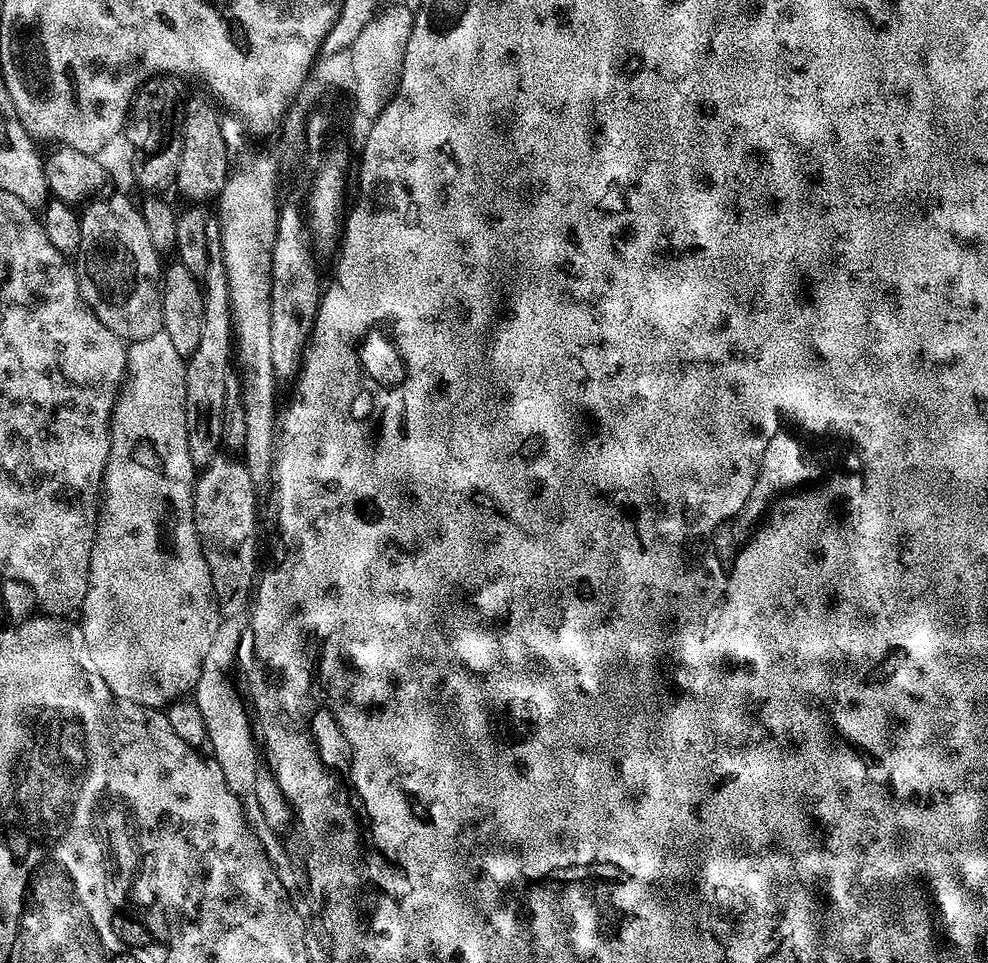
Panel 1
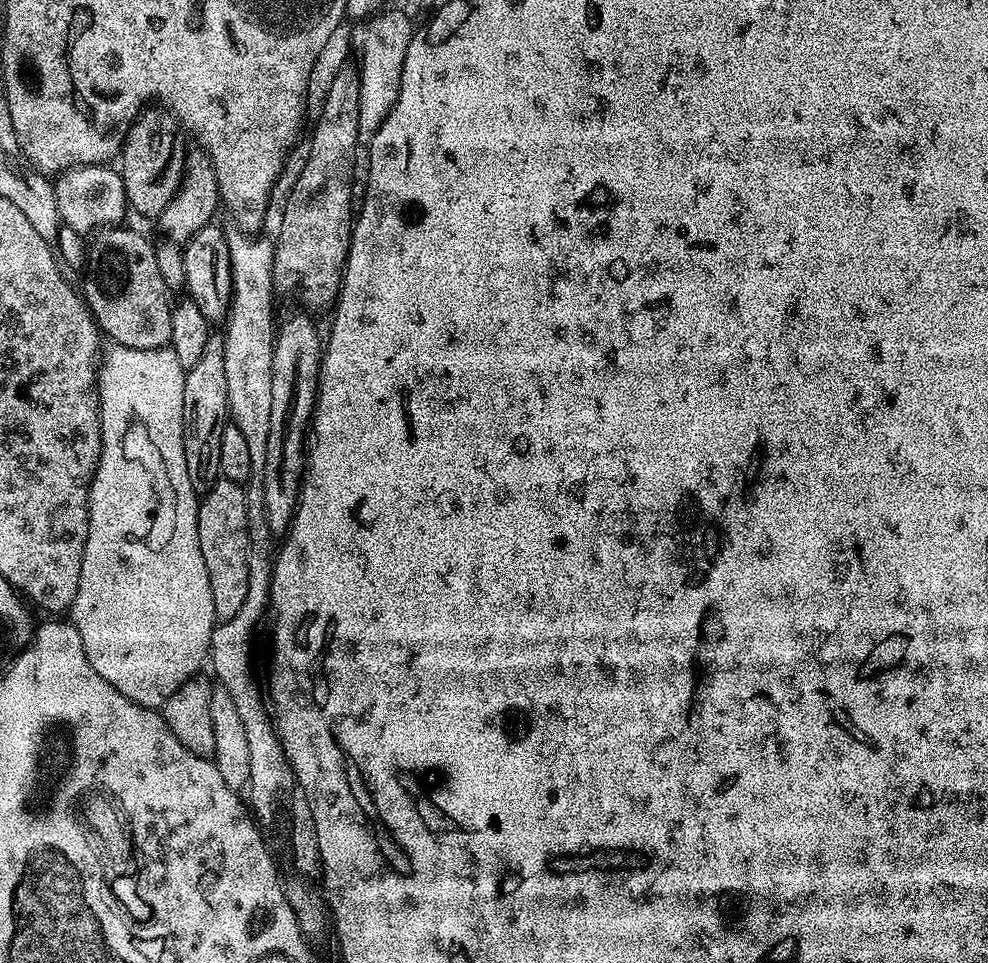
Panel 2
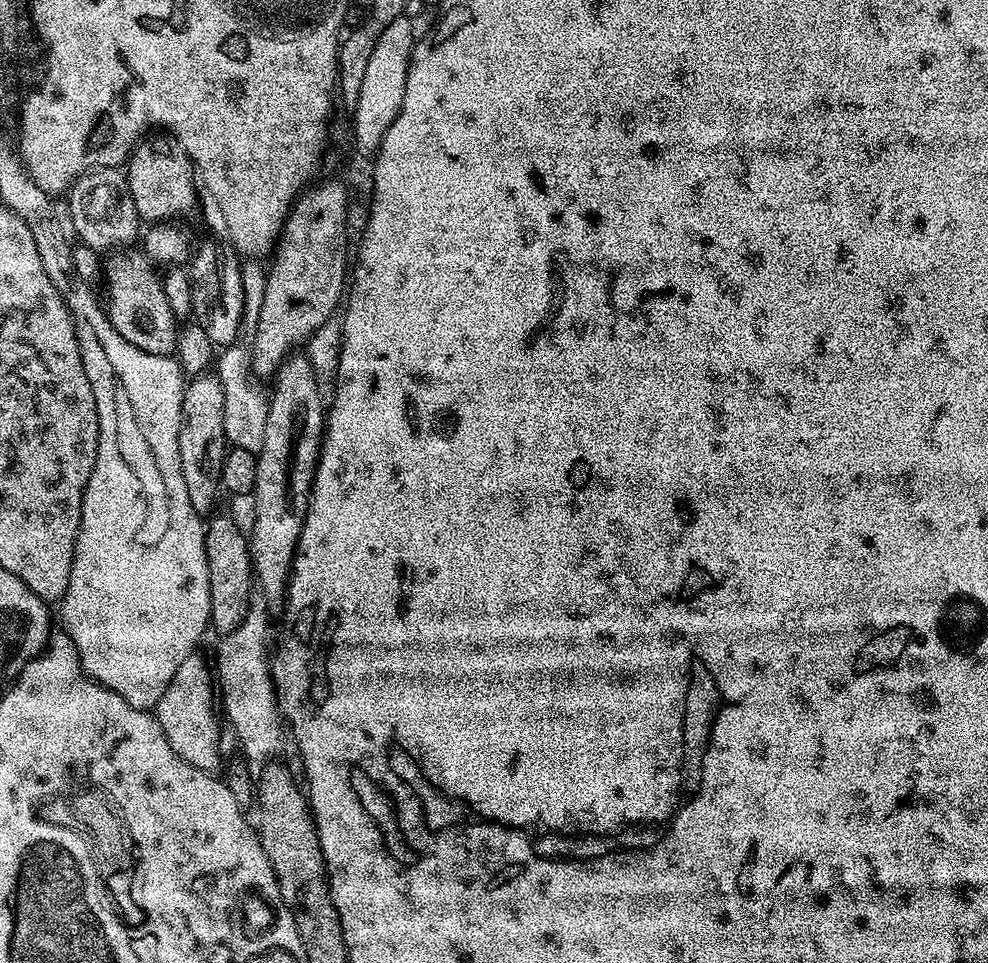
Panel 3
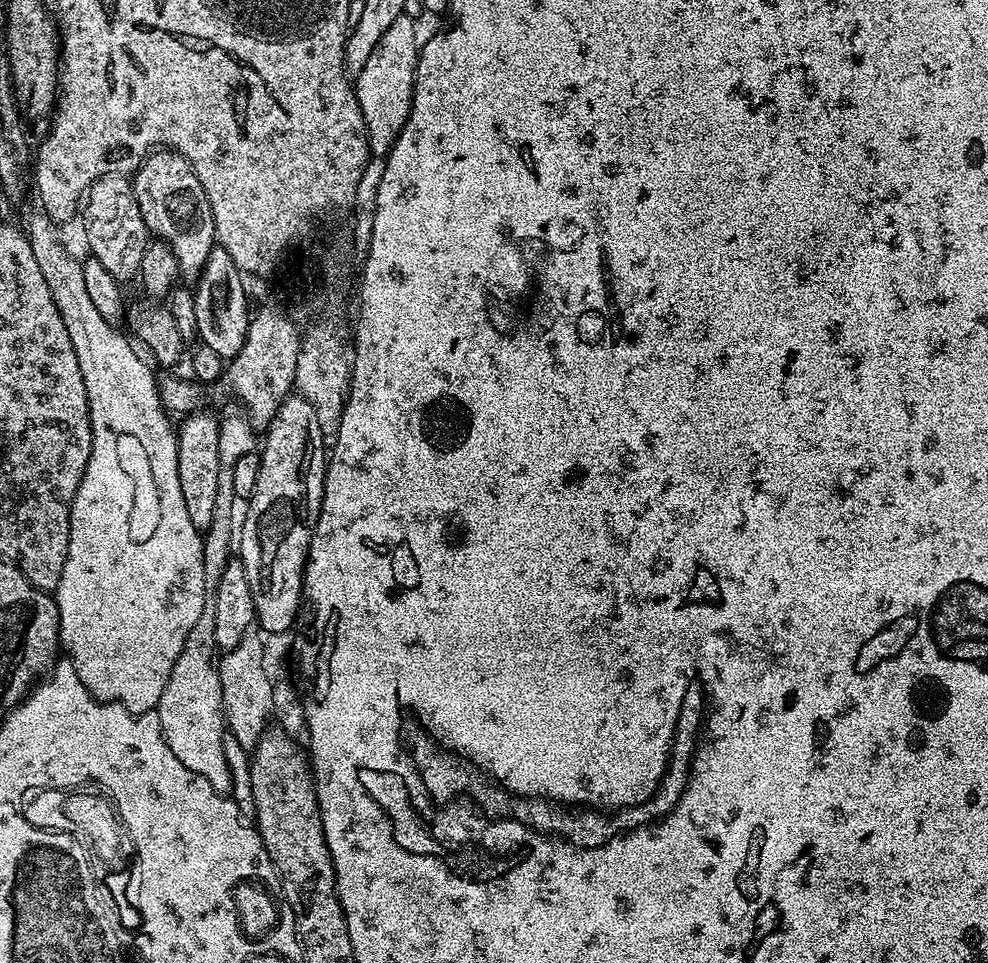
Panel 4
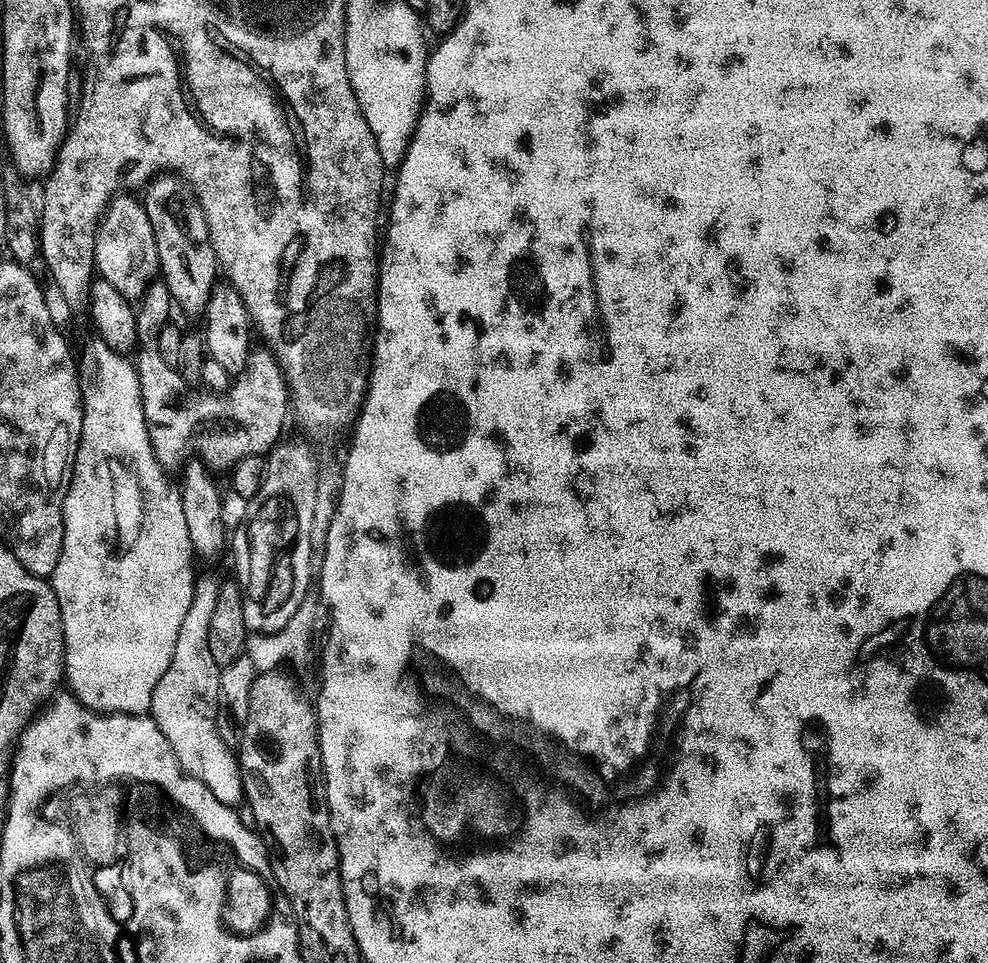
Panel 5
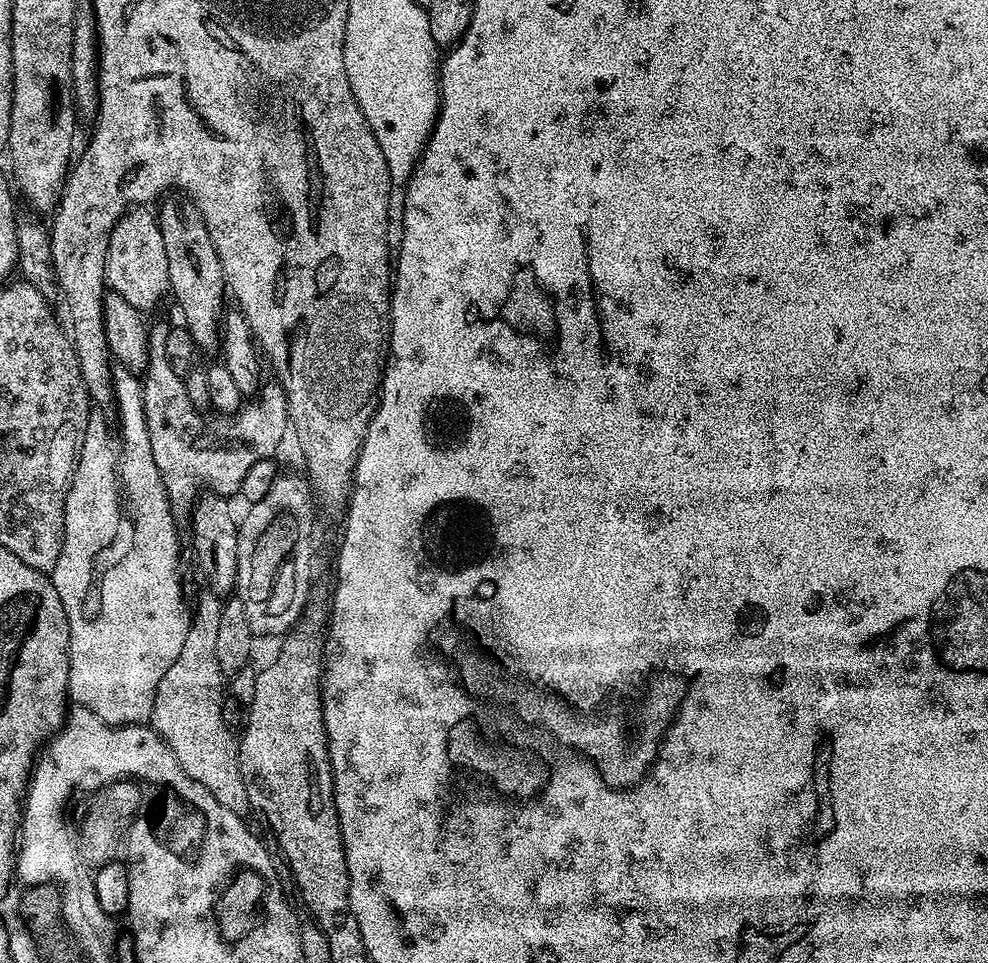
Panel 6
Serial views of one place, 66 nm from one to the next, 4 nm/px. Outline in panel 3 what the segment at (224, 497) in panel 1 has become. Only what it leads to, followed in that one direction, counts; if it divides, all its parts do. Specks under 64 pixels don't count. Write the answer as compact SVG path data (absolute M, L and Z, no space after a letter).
M215 516L211 517L212 521L207 521L204 534L210 570L210 628L213 633L227 634L243 622L249 599L254 592L252 553L245 529L243 532L228 516Z

